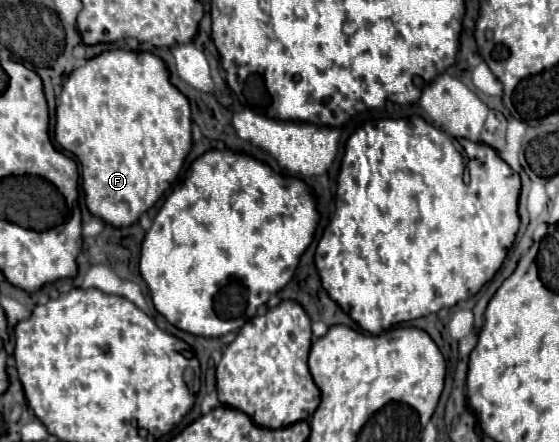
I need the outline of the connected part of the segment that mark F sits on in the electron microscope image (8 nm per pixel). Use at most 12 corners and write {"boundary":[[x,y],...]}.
{"boundary":[[111,49],[57,101],[93,215],[133,225],[191,149],[153,53]]}

